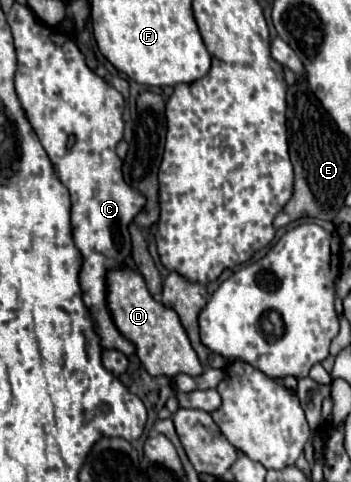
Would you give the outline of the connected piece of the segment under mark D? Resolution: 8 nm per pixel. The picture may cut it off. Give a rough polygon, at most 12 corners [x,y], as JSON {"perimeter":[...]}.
{"perimeter":[[108,269],[106,305],[154,377],[200,375],[174,309]]}

